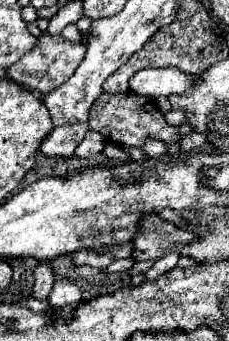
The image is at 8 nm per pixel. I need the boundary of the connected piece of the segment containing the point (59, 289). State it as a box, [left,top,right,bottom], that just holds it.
[48,277,82,319]

